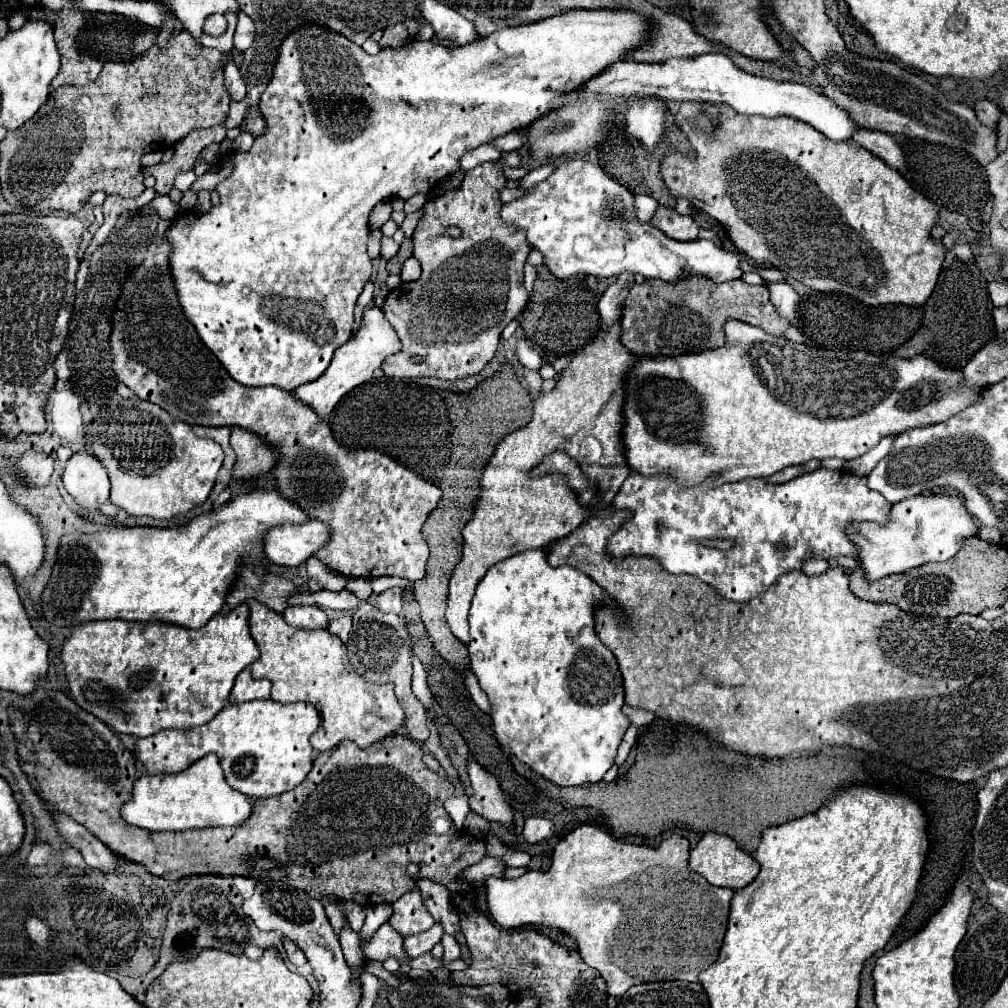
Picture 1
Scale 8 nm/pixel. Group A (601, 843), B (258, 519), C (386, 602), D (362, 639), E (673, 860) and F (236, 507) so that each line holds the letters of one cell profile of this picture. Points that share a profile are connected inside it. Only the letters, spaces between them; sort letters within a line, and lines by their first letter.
A E
B F
C
D

